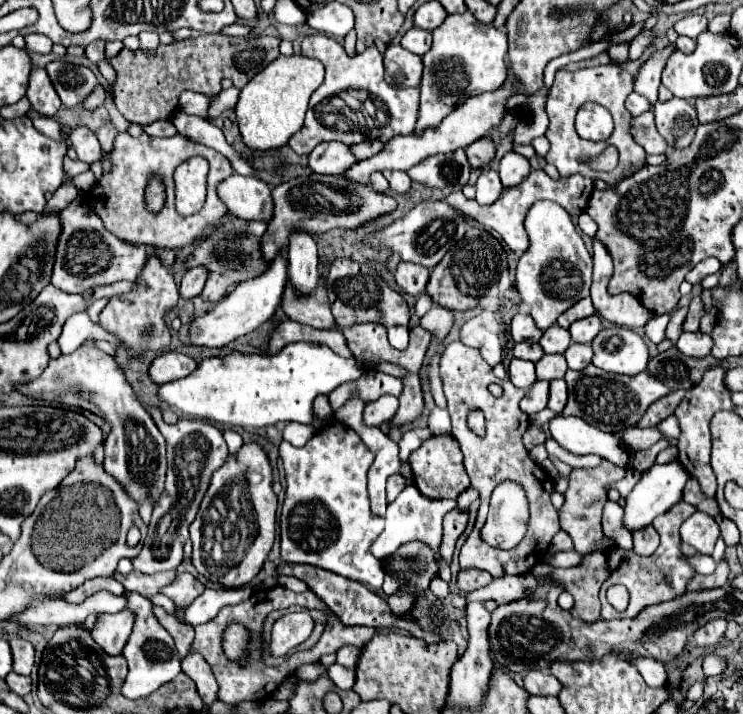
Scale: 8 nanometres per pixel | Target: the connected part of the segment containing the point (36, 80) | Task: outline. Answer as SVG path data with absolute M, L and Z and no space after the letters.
M33 69L31 79L29 79L29 89L27 89L27 99L31 101L31 107L45 117L53 117L59 107L61 99L55 95L55 89L47 77L45 69Z

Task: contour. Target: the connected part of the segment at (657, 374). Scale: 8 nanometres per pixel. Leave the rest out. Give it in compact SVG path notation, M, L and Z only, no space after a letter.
M675 343L669 351L659 353L657 357L649 359L647 373L653 375L655 379L661 379L671 391L675 391L675 385L683 389L691 389L697 385L703 377L703 373L715 365L715 359L707 355L705 359L693 359L685 357L675 349Z

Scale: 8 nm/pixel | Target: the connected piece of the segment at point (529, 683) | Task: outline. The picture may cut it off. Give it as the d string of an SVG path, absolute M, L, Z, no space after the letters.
M529 671L525 675L525 689L529 695L557 695L561 691L561 683L551 673Z

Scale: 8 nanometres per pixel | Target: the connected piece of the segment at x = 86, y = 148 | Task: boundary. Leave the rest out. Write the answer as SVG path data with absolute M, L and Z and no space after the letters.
M77 125L71 135L71 147L77 151L77 157L85 163L93 163L101 157L101 145L99 145L99 139L95 135L95 131L91 131L89 127L85 125Z

